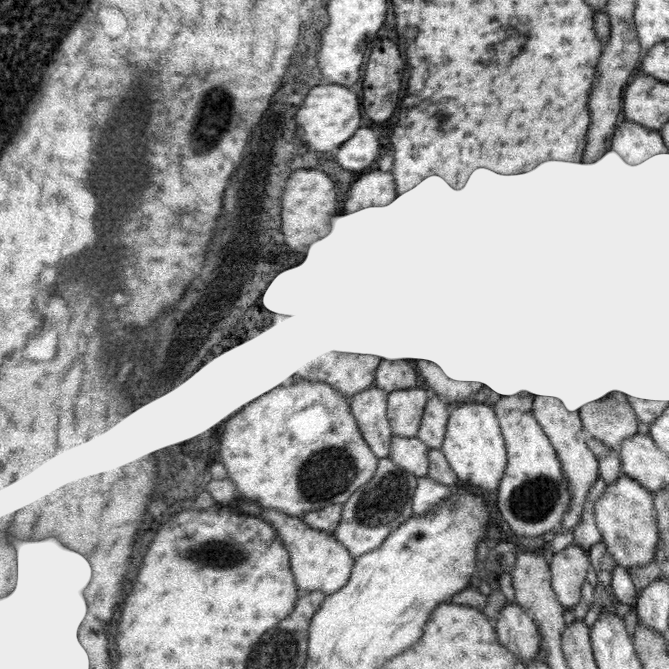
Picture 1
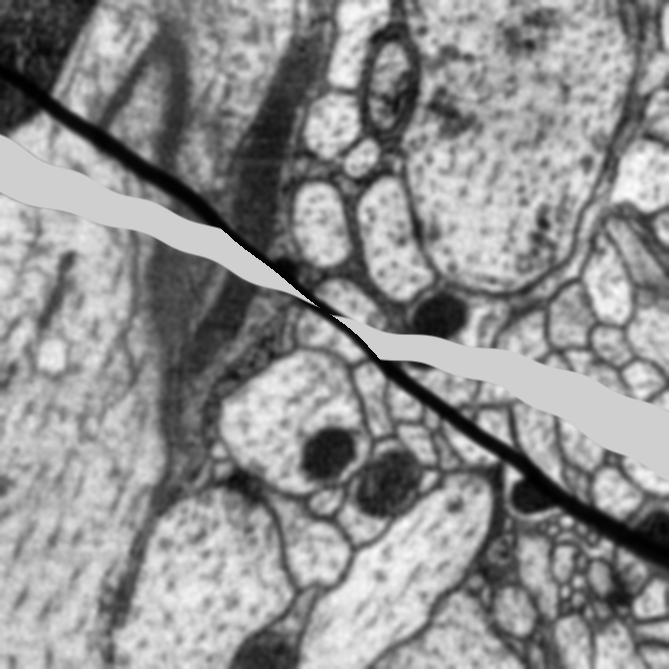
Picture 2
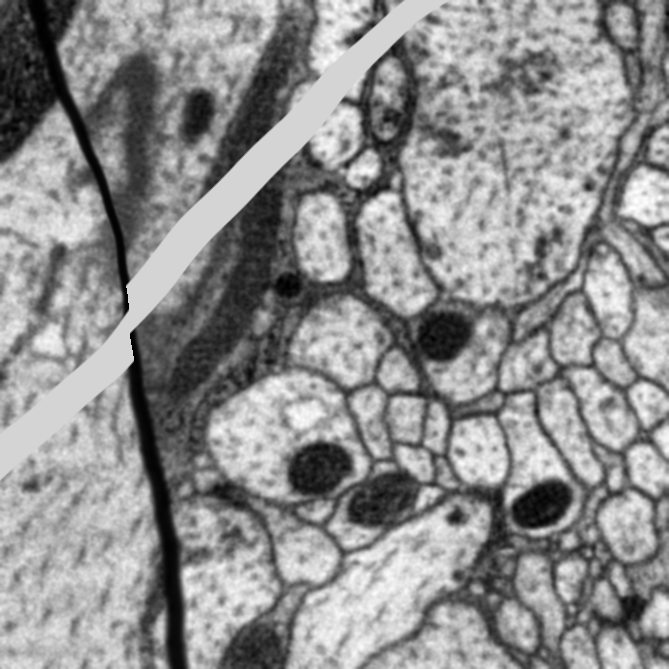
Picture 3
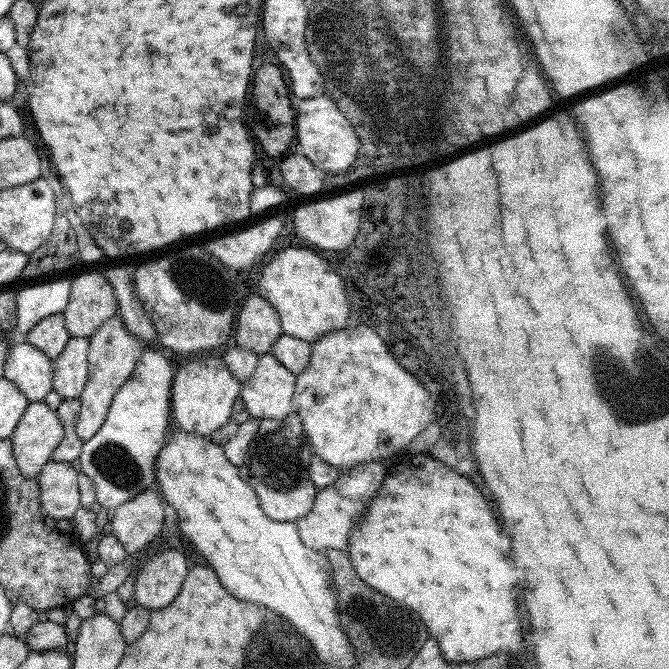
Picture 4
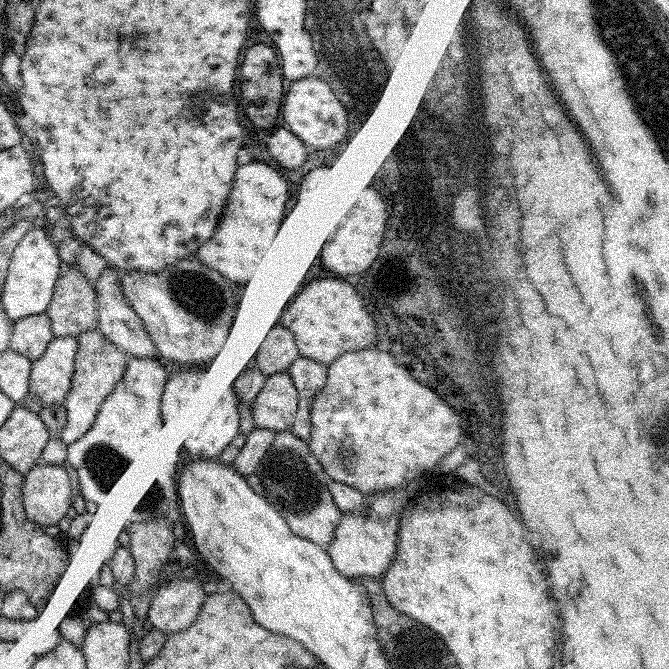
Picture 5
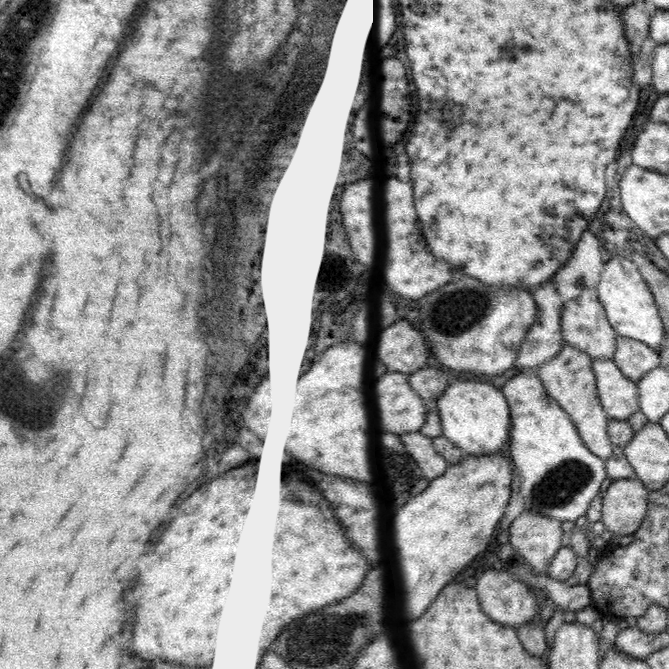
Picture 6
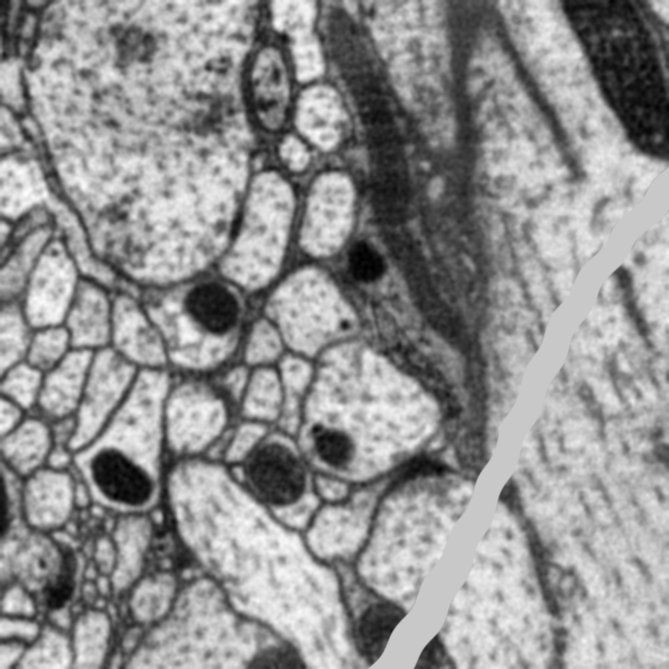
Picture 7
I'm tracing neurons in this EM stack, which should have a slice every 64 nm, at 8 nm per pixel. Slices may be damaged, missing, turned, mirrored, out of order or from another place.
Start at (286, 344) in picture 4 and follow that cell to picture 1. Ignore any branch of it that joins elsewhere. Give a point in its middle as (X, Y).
(371, 406)

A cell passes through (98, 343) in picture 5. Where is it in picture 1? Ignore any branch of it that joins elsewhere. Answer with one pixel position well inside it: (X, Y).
(556, 410)

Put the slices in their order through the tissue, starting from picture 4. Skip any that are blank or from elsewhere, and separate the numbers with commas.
4, 6, 5, 7, 2, 3, 1

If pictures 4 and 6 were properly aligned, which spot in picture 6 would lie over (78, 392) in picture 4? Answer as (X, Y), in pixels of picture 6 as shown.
(608, 411)

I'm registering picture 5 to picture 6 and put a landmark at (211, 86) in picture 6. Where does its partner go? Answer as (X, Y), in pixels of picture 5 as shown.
(465, 101)

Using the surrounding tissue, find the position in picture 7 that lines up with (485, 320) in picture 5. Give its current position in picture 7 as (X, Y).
(454, 300)

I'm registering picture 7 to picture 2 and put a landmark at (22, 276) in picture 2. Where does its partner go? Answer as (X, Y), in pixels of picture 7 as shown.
(663, 289)

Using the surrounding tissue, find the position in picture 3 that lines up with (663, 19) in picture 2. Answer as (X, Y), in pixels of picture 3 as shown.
(668, 66)

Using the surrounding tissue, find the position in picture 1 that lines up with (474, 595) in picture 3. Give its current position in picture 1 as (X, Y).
(477, 594)

